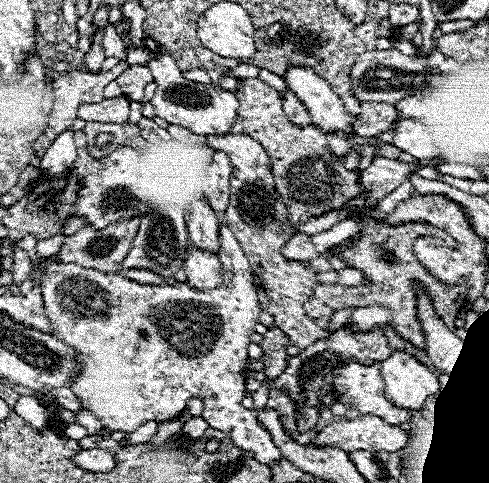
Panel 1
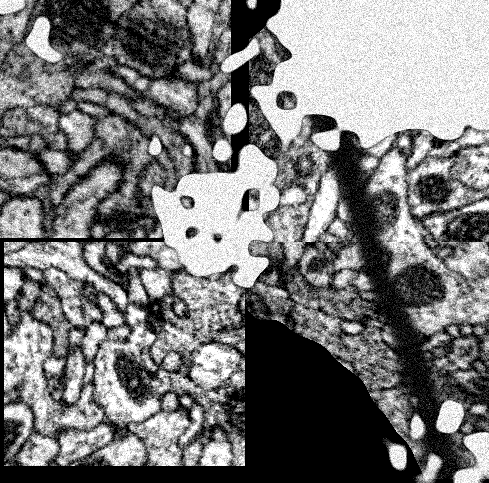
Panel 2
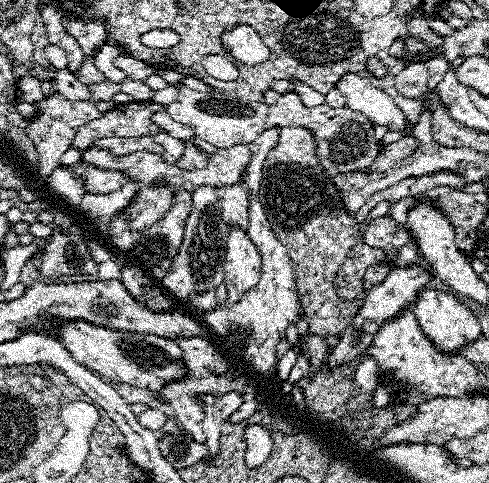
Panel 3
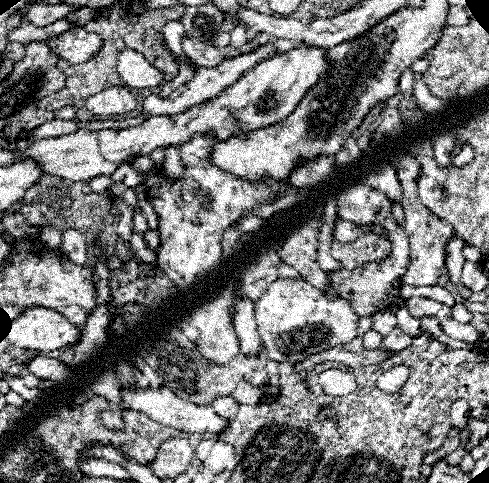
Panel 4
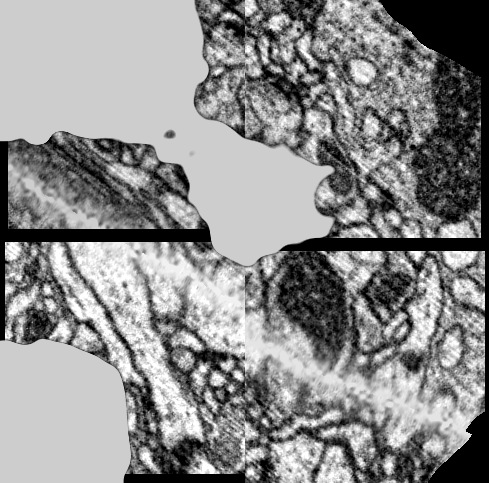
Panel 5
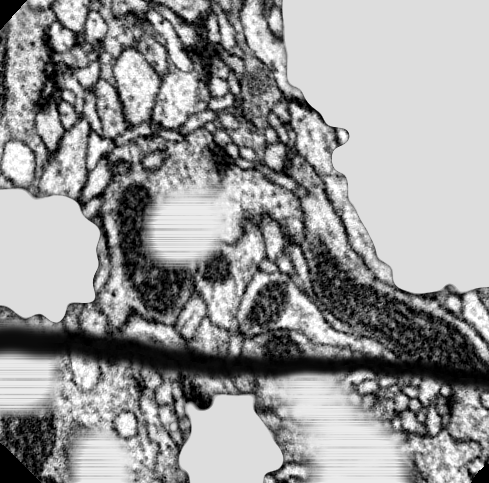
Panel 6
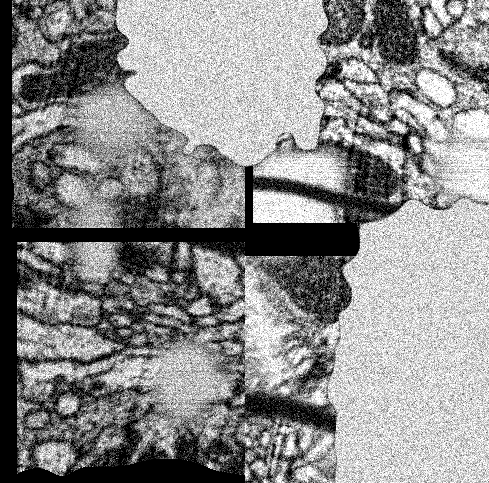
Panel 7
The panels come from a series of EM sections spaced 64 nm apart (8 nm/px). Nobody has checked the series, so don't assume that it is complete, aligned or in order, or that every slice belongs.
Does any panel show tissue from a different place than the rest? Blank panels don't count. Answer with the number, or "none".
none

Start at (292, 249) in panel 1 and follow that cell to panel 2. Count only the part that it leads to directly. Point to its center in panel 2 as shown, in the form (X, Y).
(95, 72)

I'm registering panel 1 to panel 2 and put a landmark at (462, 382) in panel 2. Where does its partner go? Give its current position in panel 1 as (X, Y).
(301, 375)

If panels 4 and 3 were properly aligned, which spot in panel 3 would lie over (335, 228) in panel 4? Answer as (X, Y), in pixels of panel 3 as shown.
(145, 165)

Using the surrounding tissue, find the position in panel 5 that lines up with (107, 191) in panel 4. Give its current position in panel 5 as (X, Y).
(213, 403)

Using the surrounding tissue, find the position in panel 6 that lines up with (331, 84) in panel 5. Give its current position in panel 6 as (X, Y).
(154, 408)

